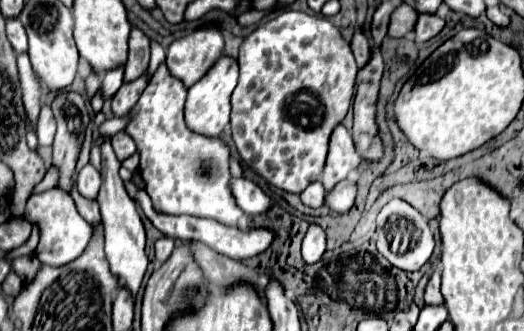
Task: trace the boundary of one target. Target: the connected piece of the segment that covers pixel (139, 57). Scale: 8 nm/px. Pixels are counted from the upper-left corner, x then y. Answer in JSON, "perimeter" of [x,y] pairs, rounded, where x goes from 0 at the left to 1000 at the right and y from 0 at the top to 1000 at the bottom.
{"perimeter":[[[252,85],[244,115],[244,187],[237,242],[263,236],[263,218],[275,218],[282,205],[282,181],[286,181],[286,121],[271,91]]]}

